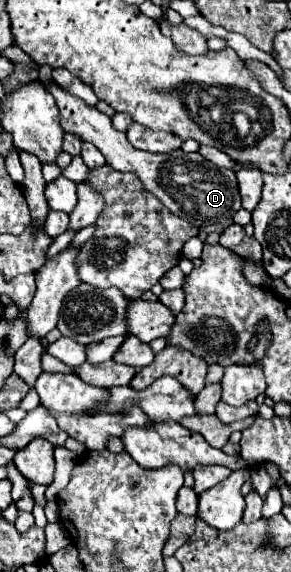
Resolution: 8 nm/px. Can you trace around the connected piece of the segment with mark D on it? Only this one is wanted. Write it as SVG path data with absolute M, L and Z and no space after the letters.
M52 83L46 89L56 99L60 119L74 125L74 127L64 127L64 131L82 137L82 141L94 143L106 157L108 165L114 167L116 171L134 173L142 181L142 189L154 195L172 215L178 215L188 223L194 223L194 227L204 227L204 225L216 225L216 223L222 223L224 219L230 219L242 207L234 171L222 171L220 167L214 167L210 161L202 159L200 153L184 153L182 149L170 151L170 155L154 155L154 153L138 151L128 141L126 133L114 129L108 115L100 113L96 107L88 107L82 99L64 93L56 83Z

